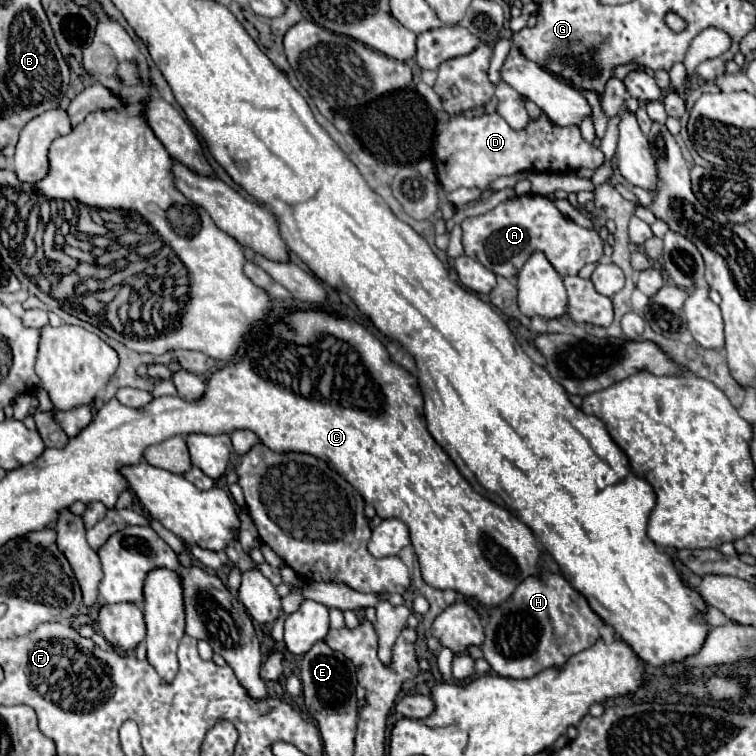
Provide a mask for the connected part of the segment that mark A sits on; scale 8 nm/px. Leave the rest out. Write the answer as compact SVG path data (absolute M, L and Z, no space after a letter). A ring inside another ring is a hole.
M542 195L512 197L480 217L464 219L462 231L464 231L462 233L464 255L472 257L474 261L480 261L486 269L506 279L516 277L522 265L528 261L528 257L536 251L542 251L562 277L578 275L578 271L586 263L598 263L604 257L600 235L594 229L588 231L576 225L572 219L564 217L552 205L552 201L548 201ZM488 239L490 243L486 247Z

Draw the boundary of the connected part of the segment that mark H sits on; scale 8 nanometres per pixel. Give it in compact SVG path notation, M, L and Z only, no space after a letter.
M542 571L540 577L528 577L524 583L520 583L510 601L490 611L486 623L488 623L484 627L486 639L482 645L484 659L492 665L492 671L496 671L500 677L510 679L526 679L548 667L562 667L572 655L592 647L600 637L598 635L600 627L604 625L604 621L590 609L586 597L572 589L562 575L550 571Z

